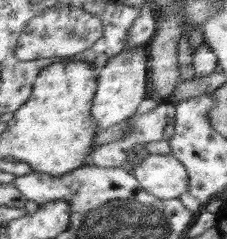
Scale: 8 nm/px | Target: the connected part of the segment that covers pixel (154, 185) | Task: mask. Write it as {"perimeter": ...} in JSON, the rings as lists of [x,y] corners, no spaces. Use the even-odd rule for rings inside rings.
{"perimeter":[[[172,152],[150,154],[132,170],[142,187],[160,199],[178,199],[190,191],[189,169]]]}

